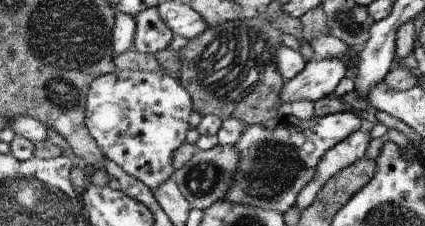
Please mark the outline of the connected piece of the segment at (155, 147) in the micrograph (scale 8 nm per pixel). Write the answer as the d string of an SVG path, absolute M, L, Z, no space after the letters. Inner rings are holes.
M162 68L155 71L116 69L94 80L85 106L85 125L104 156L152 190L173 176L175 170L172 170L172 154L184 144L188 132L188 118L192 112L190 95L181 83L176 82Z

